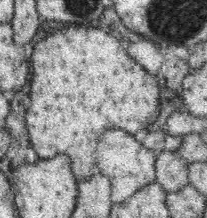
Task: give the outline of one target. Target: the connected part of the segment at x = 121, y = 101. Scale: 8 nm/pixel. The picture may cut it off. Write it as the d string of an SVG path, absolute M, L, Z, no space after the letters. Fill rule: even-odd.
M68 24L64 28L56 29L56 31L50 30L44 39L36 42L33 54L31 54L30 65L33 66L33 76L31 76L31 80L29 80L29 82L31 82L31 94L29 94L31 102L29 110L26 110L25 113L30 146L33 146L41 160L53 158L53 156L57 154L71 157L71 160L73 160L73 172L75 172L77 178L87 180L87 178L93 174L93 170L89 170L89 168L91 168L91 160L93 160L93 158L91 158L91 152L93 152L93 148L95 148L97 138L99 138L105 130L109 130L109 128L121 128L121 130L126 130L128 133L134 135L138 130L146 129L149 124L153 124L153 122L157 120L157 116L159 116L159 81L157 76L151 76L143 66L139 66L139 64L125 52L125 48L119 44L117 38L113 38L113 36L107 34L107 32L101 32L100 28L73 27L72 24Z

